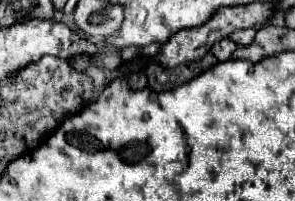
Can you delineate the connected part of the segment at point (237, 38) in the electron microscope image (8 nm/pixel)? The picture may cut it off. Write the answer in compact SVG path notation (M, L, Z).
M245 28L245 30L235 30L229 34L229 38L235 42L235 44L241 44L241 46L247 46L251 44L251 40L255 38L255 28Z

